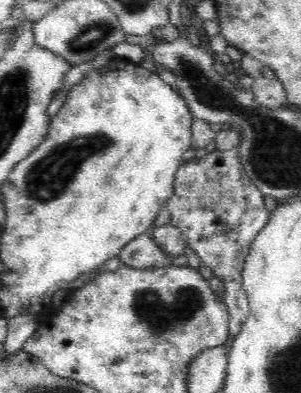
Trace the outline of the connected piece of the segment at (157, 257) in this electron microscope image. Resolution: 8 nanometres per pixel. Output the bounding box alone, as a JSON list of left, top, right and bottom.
[119,233,173,269]

